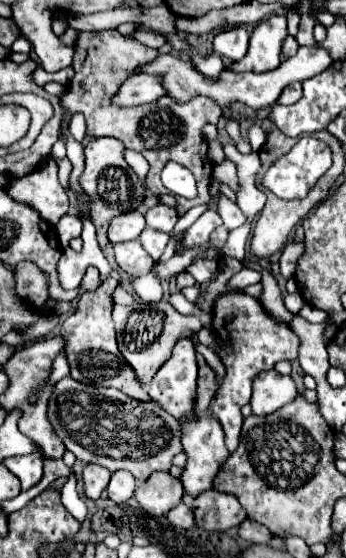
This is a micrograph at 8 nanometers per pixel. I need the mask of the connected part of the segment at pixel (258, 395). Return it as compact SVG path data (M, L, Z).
M275 370L261 372L253 380L251 408L255 416L267 416L281 410L285 404L293 402L297 388L291 376L281 376Z

